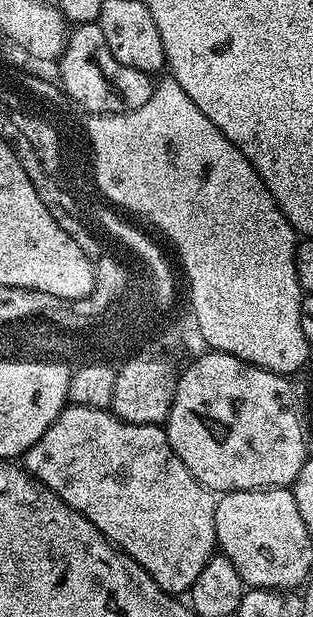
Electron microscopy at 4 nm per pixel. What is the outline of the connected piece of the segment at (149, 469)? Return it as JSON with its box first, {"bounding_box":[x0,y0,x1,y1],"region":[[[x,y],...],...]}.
{"bounding_box":[23,404,218,593],"region":[[[69,404],[59,418],[47,426],[47,434],[25,451],[23,467],[42,486],[86,516],[110,544],[139,562],[139,566],[147,570],[165,592],[188,593],[195,578],[199,578],[199,570],[203,570],[215,555],[218,547],[215,530],[218,497],[204,488],[183,462],[179,462],[175,450],[171,450],[167,442],[164,427],[123,422],[112,411]]]}

